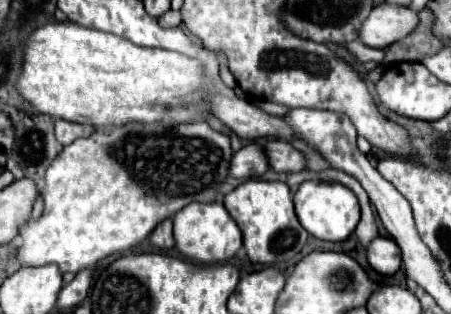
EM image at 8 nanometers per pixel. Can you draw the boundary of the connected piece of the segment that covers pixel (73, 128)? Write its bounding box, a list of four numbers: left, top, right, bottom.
[56,119,94,145]

